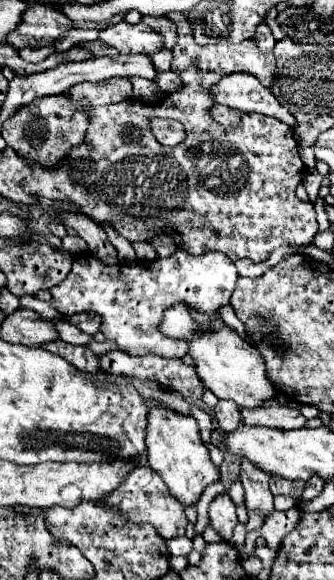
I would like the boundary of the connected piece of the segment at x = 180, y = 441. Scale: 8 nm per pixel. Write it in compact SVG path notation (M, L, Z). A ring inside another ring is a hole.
M149 400L149 420L147 420L147 460L149 466L161 474L171 494L183 504L193 504L199 500L205 486L219 478L219 468L209 458L209 448L199 438L199 428L195 418L183 416L175 410L163 408L159 402Z

